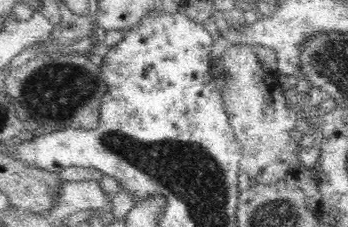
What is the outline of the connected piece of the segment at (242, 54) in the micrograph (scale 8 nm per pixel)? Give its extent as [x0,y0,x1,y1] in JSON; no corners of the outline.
[221,45,302,186]

